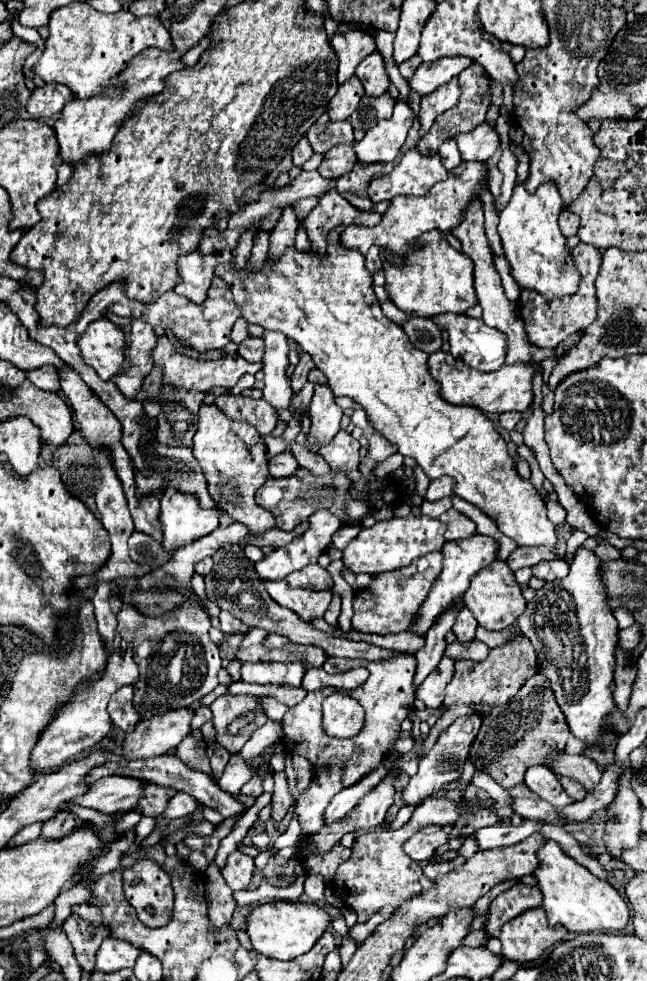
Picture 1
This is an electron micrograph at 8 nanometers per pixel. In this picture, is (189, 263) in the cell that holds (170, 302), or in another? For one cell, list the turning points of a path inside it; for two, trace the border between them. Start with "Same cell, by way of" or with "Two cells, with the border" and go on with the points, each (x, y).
Two cells, with the border (174, 289), (176, 294), (189, 298), (194, 304), (202, 304), (207, 298), (208, 290), (216, 274)

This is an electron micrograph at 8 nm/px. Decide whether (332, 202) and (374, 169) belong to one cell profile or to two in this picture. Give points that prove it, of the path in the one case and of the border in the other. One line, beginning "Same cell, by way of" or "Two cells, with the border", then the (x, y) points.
Two cells, with the border (336, 189), (338, 191), (338, 194), (340, 194), (342, 198), (345, 198), (352, 206), (354, 206), (354, 208), (363, 211), (371, 210)

